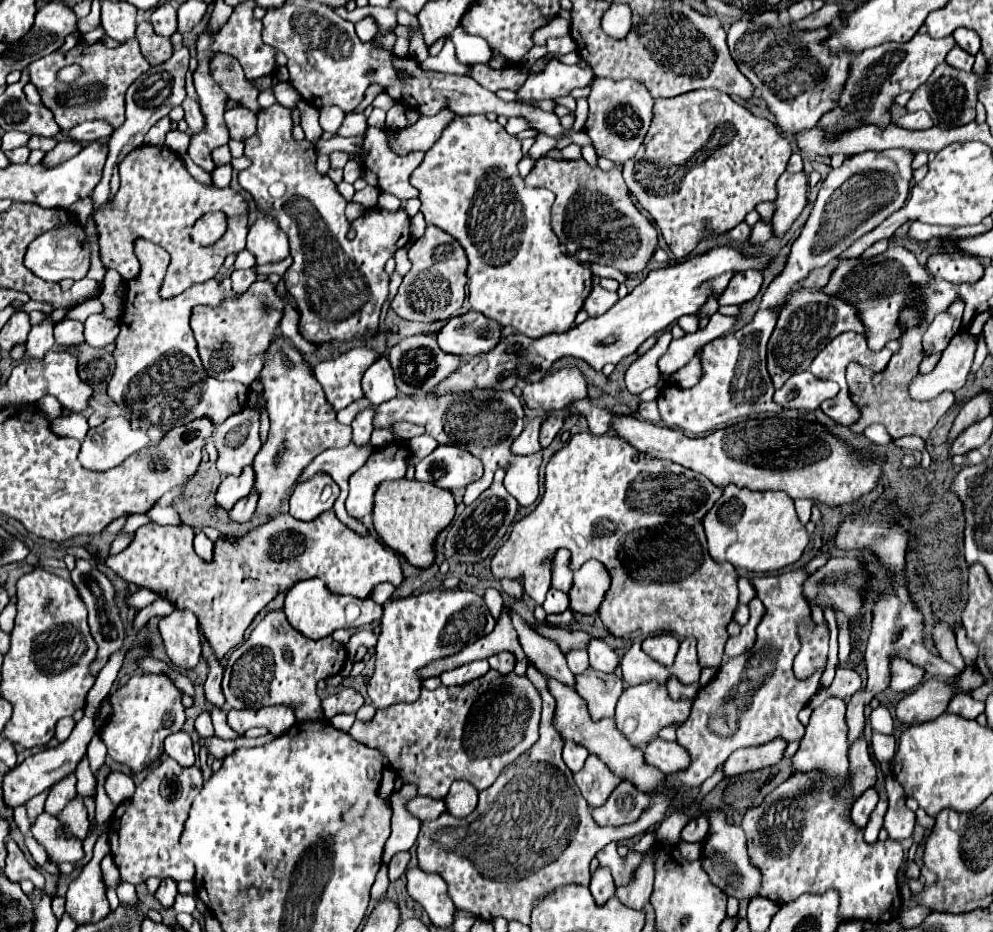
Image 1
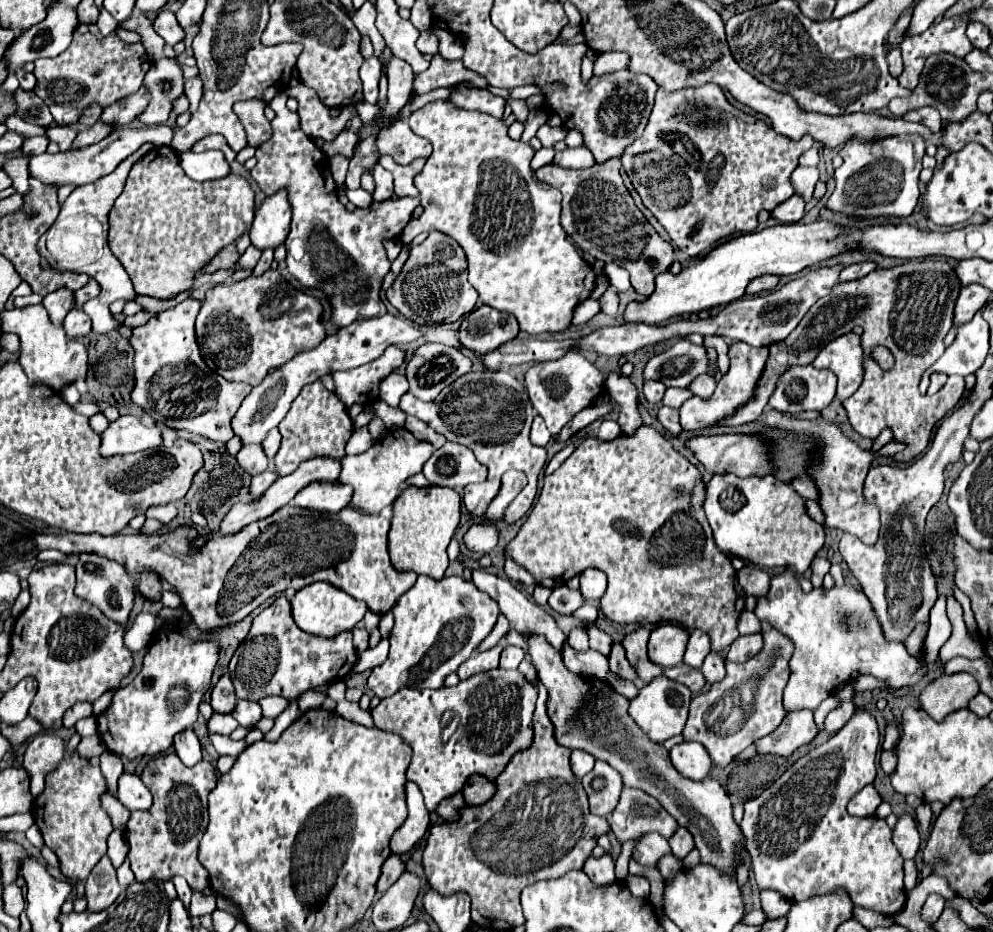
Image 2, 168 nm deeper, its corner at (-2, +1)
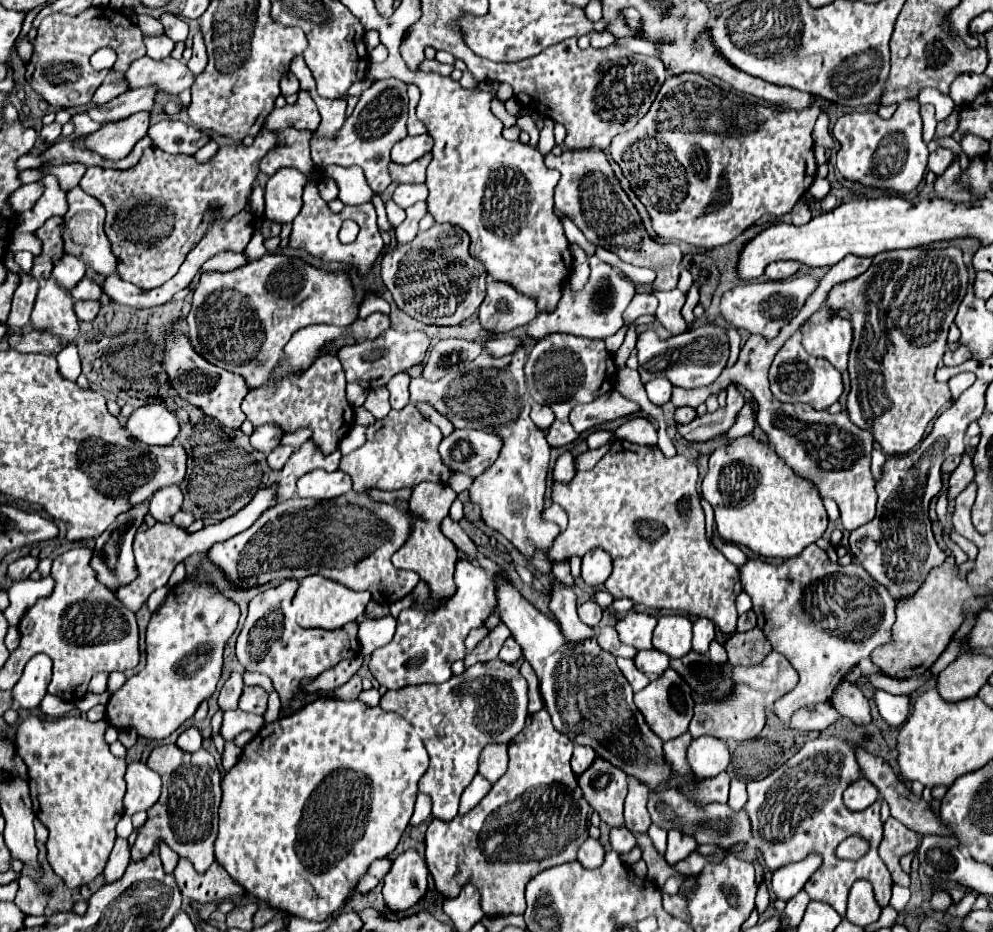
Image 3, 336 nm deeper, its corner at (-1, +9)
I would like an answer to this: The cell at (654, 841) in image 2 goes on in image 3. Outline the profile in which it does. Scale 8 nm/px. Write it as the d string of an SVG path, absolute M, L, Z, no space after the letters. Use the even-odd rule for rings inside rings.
M629 777L629 795L625 799L625 821L629 831L645 833L651 825L651 817L647 811L647 797L649 787L645 783L639 783L639 779Z

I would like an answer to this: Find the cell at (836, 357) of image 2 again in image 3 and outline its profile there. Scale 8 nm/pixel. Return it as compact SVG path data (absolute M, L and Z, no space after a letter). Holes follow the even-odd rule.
M821 307L803 325L803 347L813 357L831 361L839 371L847 369L847 355L853 339L851 323L839 315L833 315L827 307Z

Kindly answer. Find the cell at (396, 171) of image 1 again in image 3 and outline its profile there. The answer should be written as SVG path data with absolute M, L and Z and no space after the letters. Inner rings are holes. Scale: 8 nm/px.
M431 153L423 155L421 159L409 163L409 165L395 165L391 163L391 177L397 183L425 183L425 171L431 163Z

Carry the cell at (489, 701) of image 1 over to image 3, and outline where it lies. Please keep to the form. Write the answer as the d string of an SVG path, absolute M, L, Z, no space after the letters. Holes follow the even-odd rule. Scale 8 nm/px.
M499 659L475 663L465 673L441 685L417 685L387 691L381 707L405 717L423 739L431 765L419 781L419 791L433 799L433 817L451 821L459 813L459 799L477 773L479 753L487 743L509 743L527 719L527 681L515 665Z

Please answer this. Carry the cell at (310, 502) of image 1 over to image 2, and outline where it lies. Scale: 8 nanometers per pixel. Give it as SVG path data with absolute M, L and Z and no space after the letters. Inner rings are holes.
M340 481L338 483L312 483L294 497L294 505L304 507L304 509L336 513L350 503L350 497L352 497L352 487Z

